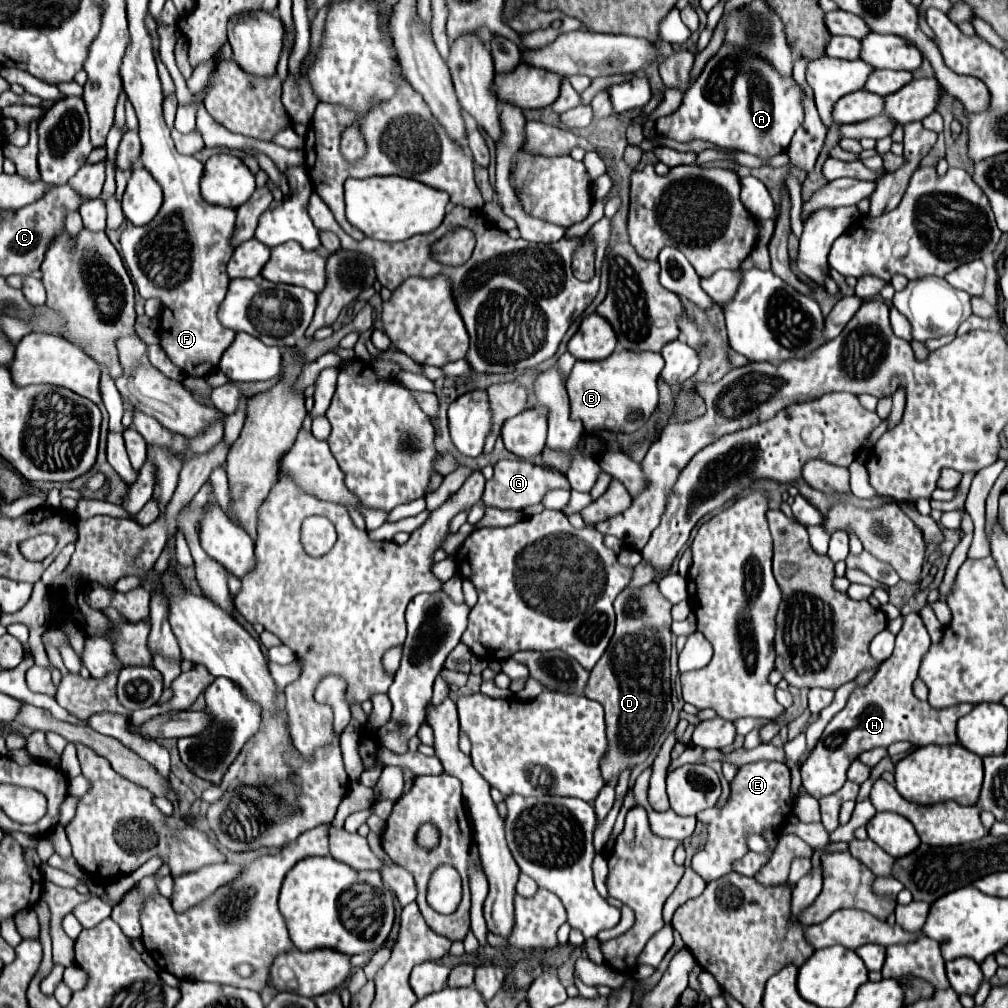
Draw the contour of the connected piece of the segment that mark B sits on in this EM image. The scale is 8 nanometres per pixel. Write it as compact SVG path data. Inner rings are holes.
M617 348L609 358L587 362L577 360L569 378L567 394L571 402L571 418L581 420L585 432L611 430L635 432L647 424L657 408L657 378L663 370L663 356L657 352L633 352Z

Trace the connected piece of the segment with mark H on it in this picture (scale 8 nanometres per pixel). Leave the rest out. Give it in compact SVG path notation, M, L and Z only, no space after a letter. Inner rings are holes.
M907 614L901 632L897 634L895 652L887 658L877 674L865 684L857 686L845 708L831 718L825 726L819 742L809 752L807 760L801 766L803 788L815 796L823 798L837 792L847 780L847 768L851 762L873 748L887 748L895 742L909 742L915 748L927 744L957 744L955 726L957 720L973 710L973 704L957 704L951 708L935 710L927 702L921 702L913 694L913 682L917 678L917 670L921 664L921 656L927 652L931 640L919 618L919 614Z

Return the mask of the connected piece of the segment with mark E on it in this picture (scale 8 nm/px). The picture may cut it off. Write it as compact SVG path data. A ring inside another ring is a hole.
M751 762L739 768L737 776L731 780L731 796L723 806L709 808L697 814L697 820L707 826L707 842L705 846L693 856L691 868L705 880L717 880L729 872L733 872L733 862L743 858L747 848L747 836L759 834L763 836L765 830L779 832L791 814L791 774L789 768L781 762Z

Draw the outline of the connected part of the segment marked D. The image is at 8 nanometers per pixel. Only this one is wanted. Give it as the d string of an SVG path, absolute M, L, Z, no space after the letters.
M647 584L637 592L625 588L615 600L615 614L615 634L591 670L585 688L585 696L601 702L605 708L607 752L601 760L601 776L605 782L621 776L629 766L647 760L673 712L669 684L671 604L661 596L657 584Z

